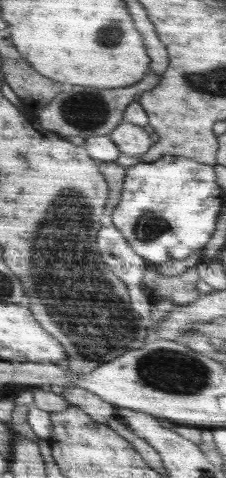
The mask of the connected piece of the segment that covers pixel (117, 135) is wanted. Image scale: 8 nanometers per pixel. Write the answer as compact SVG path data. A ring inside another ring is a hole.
M121 120L109 137L115 142L120 153L141 157L154 145L154 140L143 126Z

